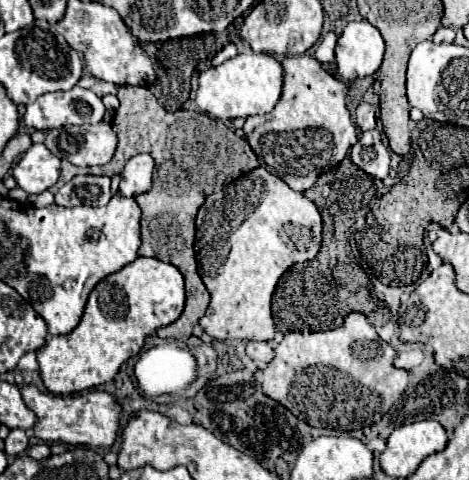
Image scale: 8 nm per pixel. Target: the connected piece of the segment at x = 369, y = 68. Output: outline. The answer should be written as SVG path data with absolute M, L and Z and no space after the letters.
M366 19L348 23L336 43L336 65L342 79L368 77L378 71L384 57L384 39Z

